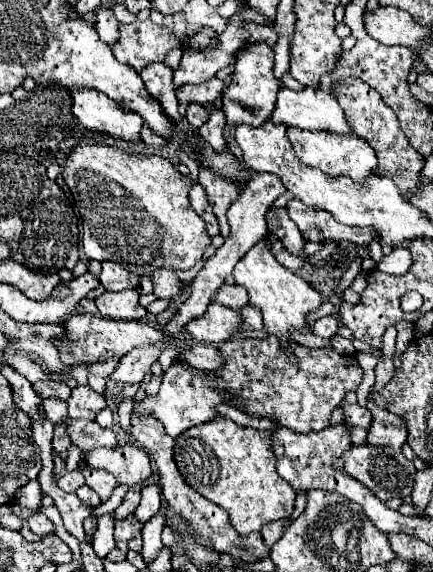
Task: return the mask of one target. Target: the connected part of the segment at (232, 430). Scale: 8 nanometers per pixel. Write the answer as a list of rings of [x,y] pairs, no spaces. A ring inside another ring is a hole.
[[[217,416],[177,436],[175,462],[191,488],[229,512],[229,520],[239,534],[261,530],[261,526],[285,520],[293,512],[295,492],[291,484],[277,474],[269,430],[261,432],[237,426],[233,420]]]

